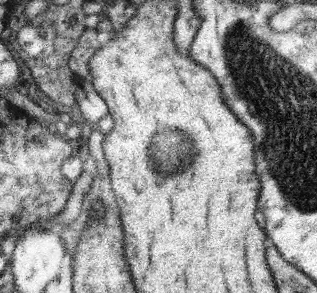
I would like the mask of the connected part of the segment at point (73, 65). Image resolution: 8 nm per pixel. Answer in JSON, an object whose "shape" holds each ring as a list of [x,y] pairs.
{"shape":[[[87,28],[77,40],[75,47],[71,50],[69,61],[67,62],[69,69],[75,76],[81,76],[88,81],[91,80],[89,62],[102,47],[97,36],[98,32],[96,28]]]}

